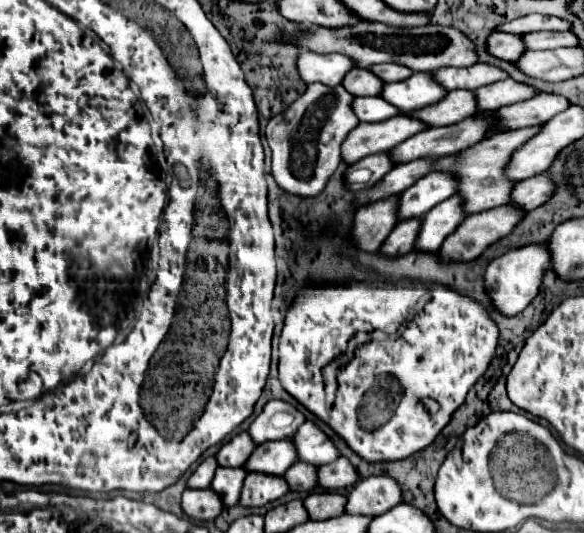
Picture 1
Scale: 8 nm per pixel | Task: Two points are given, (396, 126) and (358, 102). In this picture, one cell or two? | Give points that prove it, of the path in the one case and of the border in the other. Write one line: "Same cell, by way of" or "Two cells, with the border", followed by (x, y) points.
Two cells, with the border (360, 122), (376, 123), (386, 121), (387, 119), (391, 119), (391, 117), (394, 117), (395, 115), (401, 113)

